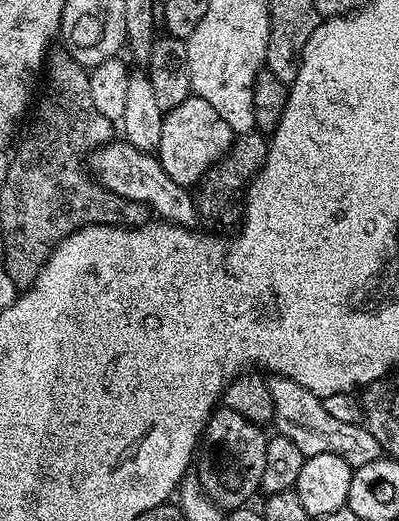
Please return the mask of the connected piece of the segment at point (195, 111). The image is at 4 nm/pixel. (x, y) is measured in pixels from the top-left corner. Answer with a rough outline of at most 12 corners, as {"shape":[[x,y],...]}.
{"shape":[[190,94],[164,112],[155,154],[196,188],[235,132]]}

